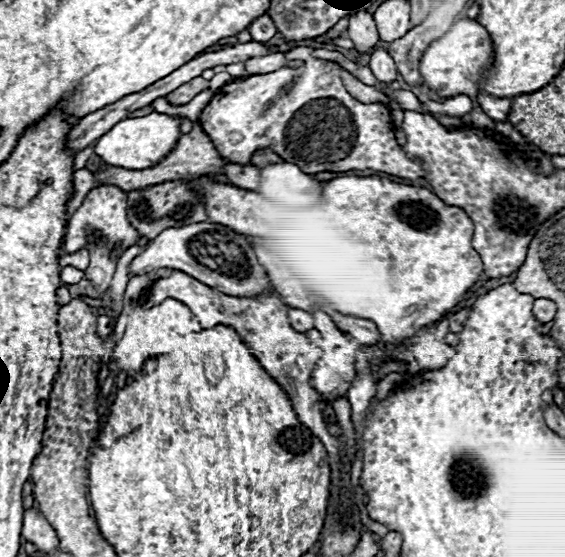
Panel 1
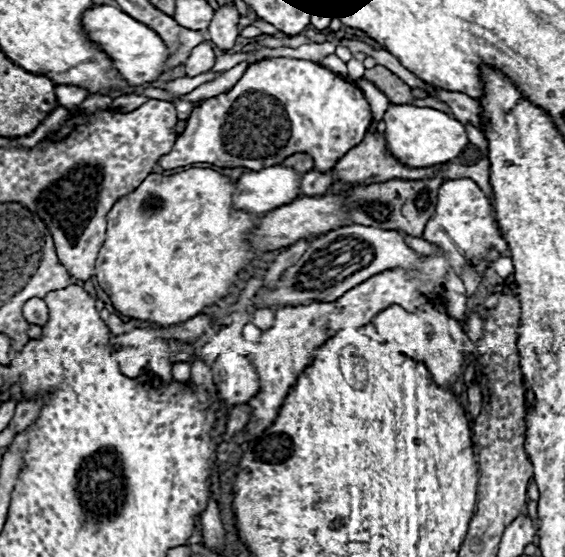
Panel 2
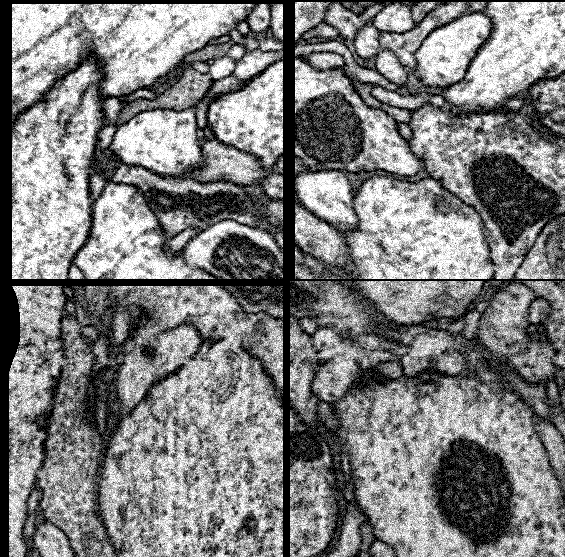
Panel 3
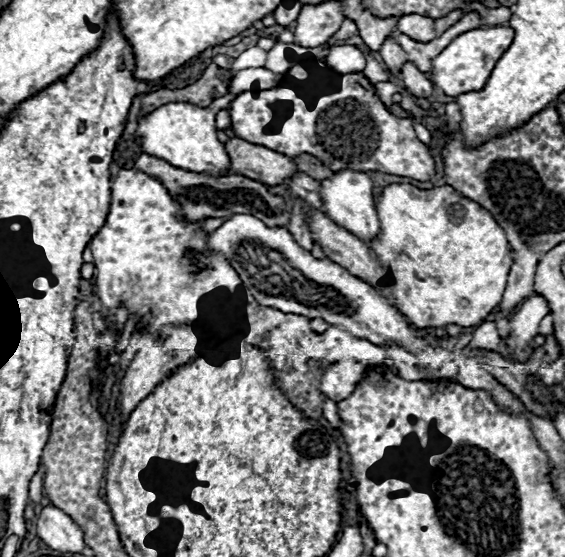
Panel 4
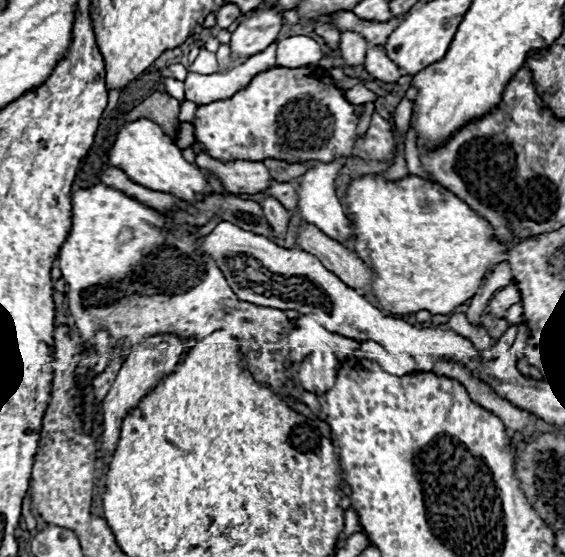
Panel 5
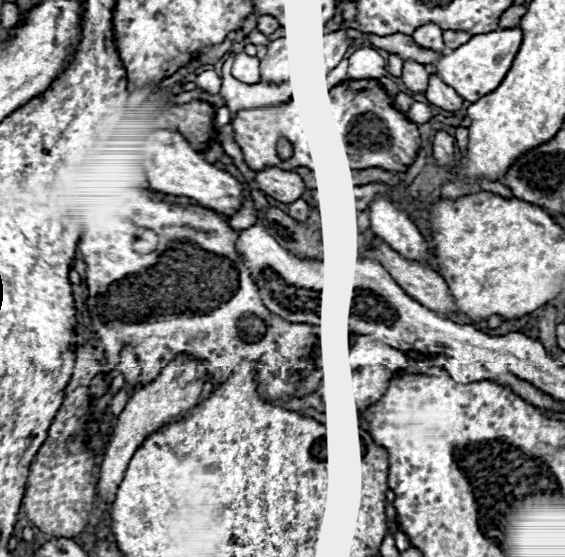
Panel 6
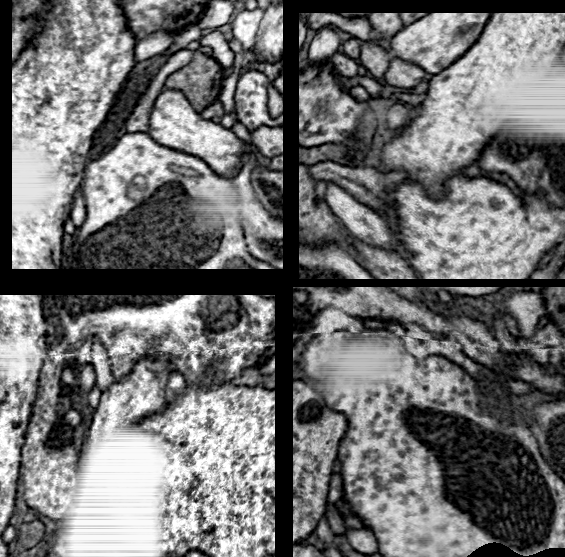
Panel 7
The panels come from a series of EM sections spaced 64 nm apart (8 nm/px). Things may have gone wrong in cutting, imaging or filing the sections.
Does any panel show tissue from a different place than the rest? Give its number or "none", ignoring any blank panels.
none

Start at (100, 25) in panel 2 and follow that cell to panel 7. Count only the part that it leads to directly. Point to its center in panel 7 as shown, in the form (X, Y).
(440, 38)

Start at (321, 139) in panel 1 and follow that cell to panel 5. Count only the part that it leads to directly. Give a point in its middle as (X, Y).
(290, 113)

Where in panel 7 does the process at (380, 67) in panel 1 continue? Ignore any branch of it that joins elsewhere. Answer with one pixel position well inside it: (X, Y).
(403, 75)

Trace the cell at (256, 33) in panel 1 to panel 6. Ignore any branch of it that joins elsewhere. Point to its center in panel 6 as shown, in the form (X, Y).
(267, 25)

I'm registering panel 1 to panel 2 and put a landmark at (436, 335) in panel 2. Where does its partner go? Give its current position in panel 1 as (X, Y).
(134, 340)

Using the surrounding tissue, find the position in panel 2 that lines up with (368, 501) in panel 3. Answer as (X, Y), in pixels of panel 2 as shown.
(199, 503)

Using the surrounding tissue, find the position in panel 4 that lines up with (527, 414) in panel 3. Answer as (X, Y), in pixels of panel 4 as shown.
(536, 425)

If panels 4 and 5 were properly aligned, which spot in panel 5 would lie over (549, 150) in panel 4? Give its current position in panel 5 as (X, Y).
(523, 125)

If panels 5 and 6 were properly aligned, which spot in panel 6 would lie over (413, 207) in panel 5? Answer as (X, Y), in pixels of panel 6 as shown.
(482, 216)

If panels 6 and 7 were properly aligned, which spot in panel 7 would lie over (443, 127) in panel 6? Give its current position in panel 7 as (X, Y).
(400, 101)

